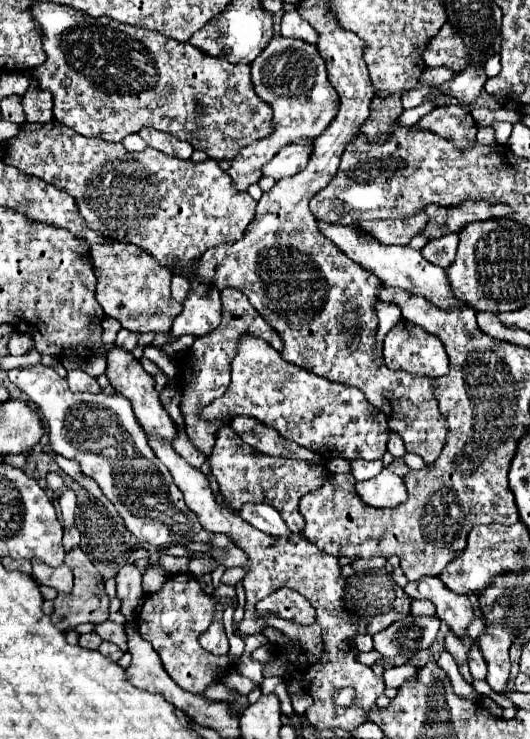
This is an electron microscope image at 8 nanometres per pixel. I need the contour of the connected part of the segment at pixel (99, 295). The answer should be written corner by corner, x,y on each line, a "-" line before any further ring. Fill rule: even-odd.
125,242
95,244
91,248
91,260
97,276
95,298
103,312
121,322
123,328
133,332
169,332
175,316
181,314
181,304
171,298
171,278
173,272
159,266
147,252
139,246

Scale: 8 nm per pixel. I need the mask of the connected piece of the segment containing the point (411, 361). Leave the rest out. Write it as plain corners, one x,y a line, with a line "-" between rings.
397,322
383,342
383,358
387,362
387,368
391,370
403,370
413,376
425,376
425,378
439,378
449,372
449,360
445,354
445,348
439,338
433,334
427,334
423,328
411,322

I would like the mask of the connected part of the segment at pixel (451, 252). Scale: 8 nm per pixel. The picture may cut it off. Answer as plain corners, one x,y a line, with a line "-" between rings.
447,234
443,238
435,238
429,240
427,246
423,246
421,254
435,266
447,268
453,264
455,260
455,252
457,252
457,234

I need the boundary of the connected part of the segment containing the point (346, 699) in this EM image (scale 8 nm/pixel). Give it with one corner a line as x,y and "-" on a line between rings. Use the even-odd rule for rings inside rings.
341,688
341,690
335,694
335,704
337,704
337,706
351,706
351,704
353,704
353,698
355,698
355,690
351,690
351,688

